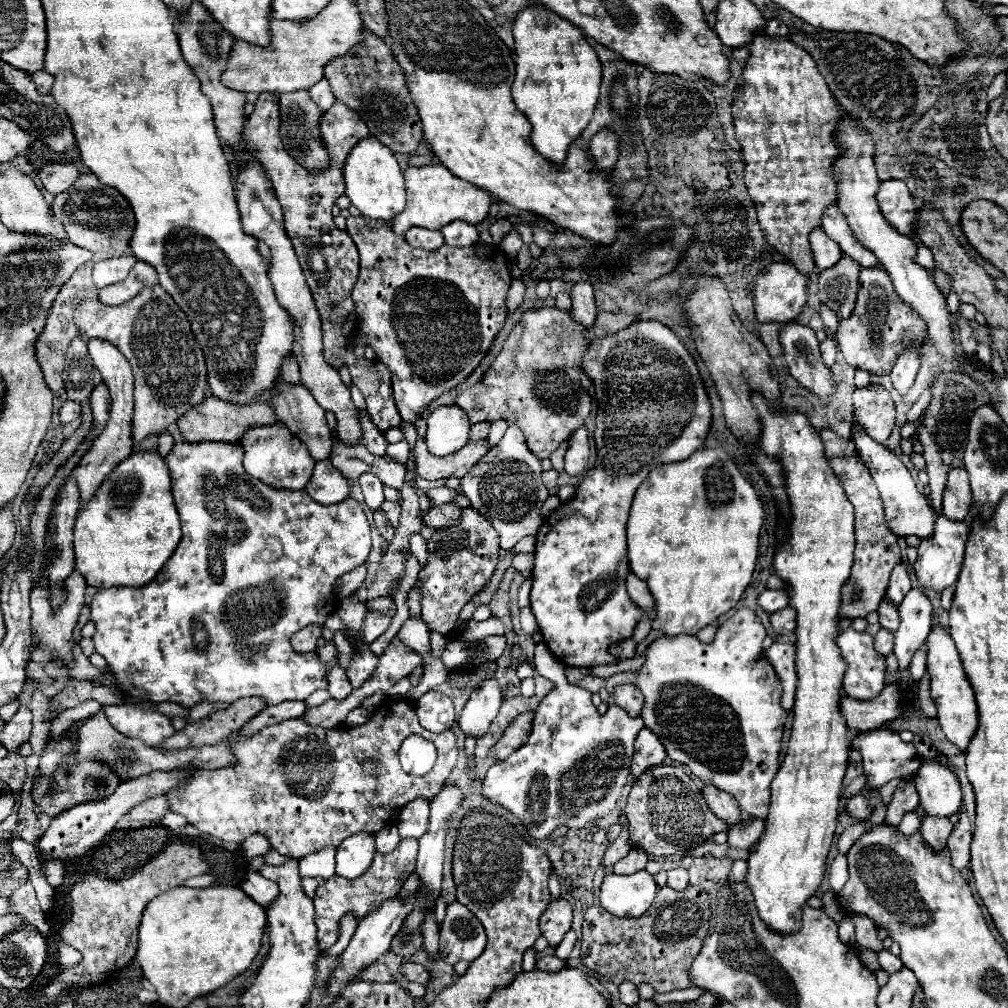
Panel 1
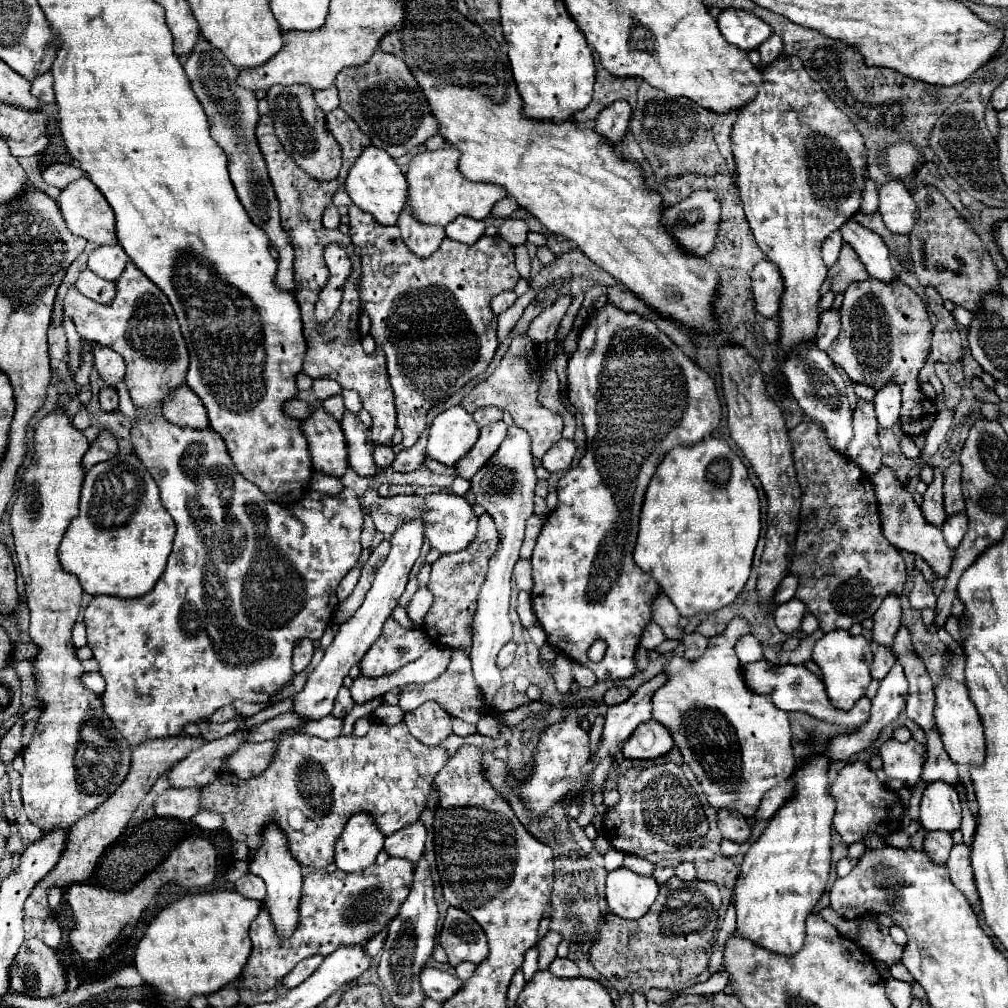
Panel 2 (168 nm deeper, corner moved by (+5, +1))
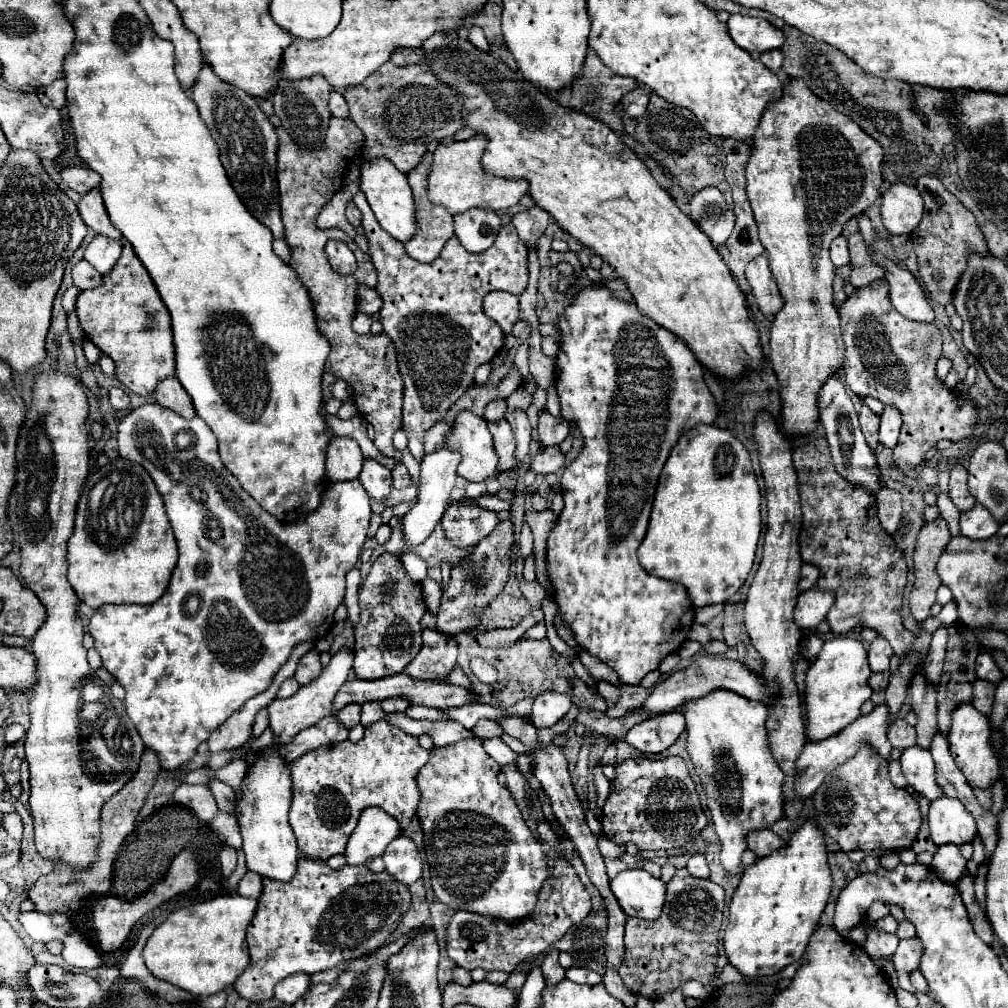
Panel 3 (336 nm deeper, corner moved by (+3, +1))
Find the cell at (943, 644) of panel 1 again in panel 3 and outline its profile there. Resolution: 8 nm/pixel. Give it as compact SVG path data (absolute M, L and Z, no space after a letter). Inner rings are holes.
M971 703L957 705L951 711L951 729L949 729L949 749L955 757L955 763L967 777L973 787L991 787L999 779L999 761L991 749L991 725L989 719L979 713Z

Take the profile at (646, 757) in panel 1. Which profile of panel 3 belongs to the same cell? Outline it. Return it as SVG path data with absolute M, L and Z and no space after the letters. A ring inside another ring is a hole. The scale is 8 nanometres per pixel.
M679 711L663 713L645 719L629 729L625 741L641 753L661 753L671 747L685 731L685 719Z

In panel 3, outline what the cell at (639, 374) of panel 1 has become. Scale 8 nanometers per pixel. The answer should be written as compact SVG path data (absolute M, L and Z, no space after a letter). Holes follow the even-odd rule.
M591 287L591 289L583 289L575 301L565 309L565 313L559 317L557 321L559 329L561 329L561 347L559 347L559 355L557 355L557 391L559 391L559 399L561 399L561 415L567 421L575 421L577 429L583 433L585 437L585 445L583 451L577 455L577 459L565 469L563 477L561 477L561 495L565 499L565 509L561 511L553 531L549 533L547 539L547 573L549 573L549 581L551 581L551 599L557 603L559 615L563 619L563 625L567 629L571 629L575 641L579 647L583 647L585 651L589 651L593 657L597 657L599 661L603 661L605 665L609 665L617 675L621 683L629 683L629 685L639 685L641 679L659 667L661 659L679 649L683 641L687 641L687 633L691 623L693 623L693 607L691 601L687 597L687 591L683 585L679 583L671 583L665 579L657 579L653 575L649 575L637 561L637 545L643 541L645 533L647 533L647 523L649 523L649 513L651 513L651 505L653 505L653 495L655 495L655 487L657 487L657 477L673 449L673 445L677 443L679 435L699 423L705 425L713 425L715 419L719 417L719 407L715 397L711 395L711 391L707 389L705 381L703 381L703 367L697 361L697 357L691 353L691 349L671 331L663 329L661 325L657 325L653 319L645 317L629 291L607 291L605 287Z

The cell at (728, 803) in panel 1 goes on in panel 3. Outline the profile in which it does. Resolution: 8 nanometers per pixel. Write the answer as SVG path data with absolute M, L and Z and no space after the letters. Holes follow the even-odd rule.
M757 829L757 831L747 833L747 847L757 857L765 857L783 845L785 845L785 841L781 837L777 837L771 829Z

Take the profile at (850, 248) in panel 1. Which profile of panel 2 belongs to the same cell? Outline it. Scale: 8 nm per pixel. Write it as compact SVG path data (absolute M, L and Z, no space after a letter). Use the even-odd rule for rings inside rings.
M849 219L839 231L843 235L843 241L849 243L855 249L855 253L859 255L859 259L865 263L865 267L873 279L879 279L883 283L891 283L891 281L899 279L899 275L891 269L889 249L877 233L861 227L853 219Z

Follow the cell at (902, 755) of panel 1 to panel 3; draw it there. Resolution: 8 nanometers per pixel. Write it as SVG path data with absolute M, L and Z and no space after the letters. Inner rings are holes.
M913 745L901 753L901 771L907 783L927 799L937 799L943 795L941 787L935 781L935 765L929 749Z

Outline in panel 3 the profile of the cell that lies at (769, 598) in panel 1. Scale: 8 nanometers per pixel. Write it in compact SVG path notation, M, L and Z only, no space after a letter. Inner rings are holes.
M805 563L805 565L801 567L799 591L807 591L807 589L811 589L811 587L815 585L817 577L819 577L819 569L815 569L815 565L807 565L807 563Z

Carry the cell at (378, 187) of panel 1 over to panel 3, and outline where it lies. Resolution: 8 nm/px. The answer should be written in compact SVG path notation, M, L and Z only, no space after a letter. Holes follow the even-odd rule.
M365 159L361 163L361 185L359 189L365 193L371 211L375 213L379 225L397 241L407 241L415 235L415 203L411 195L411 187L407 183L407 175L399 173L395 165L387 159Z

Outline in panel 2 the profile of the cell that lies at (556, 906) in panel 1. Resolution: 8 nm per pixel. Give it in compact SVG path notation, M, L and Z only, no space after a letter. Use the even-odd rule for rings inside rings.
M547 933L541 943L537 945L539 949L539 969L545 971L549 969L551 961L555 959L555 953L557 953L557 945L561 943L561 935L559 933Z

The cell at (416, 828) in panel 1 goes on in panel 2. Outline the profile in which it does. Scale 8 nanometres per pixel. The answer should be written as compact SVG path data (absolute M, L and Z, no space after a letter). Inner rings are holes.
M421 821L407 825L405 829L401 829L401 833L393 833L391 837L385 839L385 851L389 857L401 857L413 863L413 867L417 865L417 861L421 859L423 847L425 847L425 827Z

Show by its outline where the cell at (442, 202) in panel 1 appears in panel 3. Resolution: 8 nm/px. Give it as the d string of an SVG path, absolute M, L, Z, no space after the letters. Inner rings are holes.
M475 135L467 141L453 141L447 145L439 145L433 153L431 171L429 171L429 187L427 197L433 205L443 205L451 215L459 215L467 209L491 209L491 211L505 211L519 203L519 199L527 193L527 181L513 181L501 179L483 173L481 169L481 155L485 151L487 139L483 135Z

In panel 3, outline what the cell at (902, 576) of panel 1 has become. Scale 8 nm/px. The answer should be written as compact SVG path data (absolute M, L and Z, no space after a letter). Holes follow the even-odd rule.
M879 633L877 639L869 645L869 665L873 671L889 671L889 661L893 657L893 649L889 641Z

